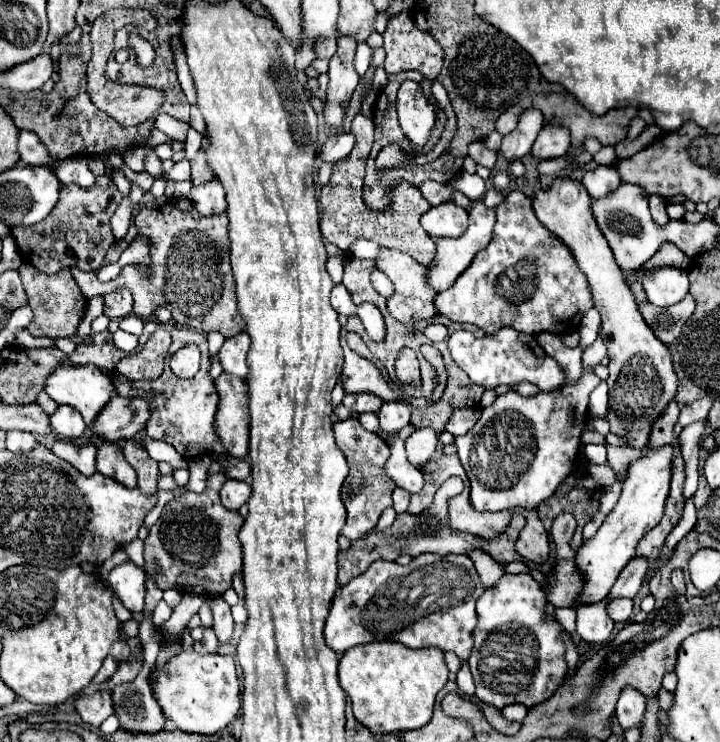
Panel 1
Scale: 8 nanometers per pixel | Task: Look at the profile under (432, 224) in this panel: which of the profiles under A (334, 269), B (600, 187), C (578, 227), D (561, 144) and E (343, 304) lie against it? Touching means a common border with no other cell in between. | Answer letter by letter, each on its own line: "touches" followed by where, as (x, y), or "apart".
A: apart
B: apart
C: apart
D: apart
E: apart

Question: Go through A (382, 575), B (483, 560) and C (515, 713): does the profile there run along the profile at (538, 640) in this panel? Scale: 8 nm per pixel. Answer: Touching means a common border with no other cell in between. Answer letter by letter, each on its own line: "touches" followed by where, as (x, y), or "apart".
A: touches (476, 624)
B: touches (496, 581)
C: touches (515, 702)

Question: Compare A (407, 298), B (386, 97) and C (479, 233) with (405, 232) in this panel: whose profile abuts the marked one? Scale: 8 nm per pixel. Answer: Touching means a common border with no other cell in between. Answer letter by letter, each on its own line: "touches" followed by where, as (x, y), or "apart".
A: touches (407, 253)
B: touches (373, 129)
C: touches (434, 253)

